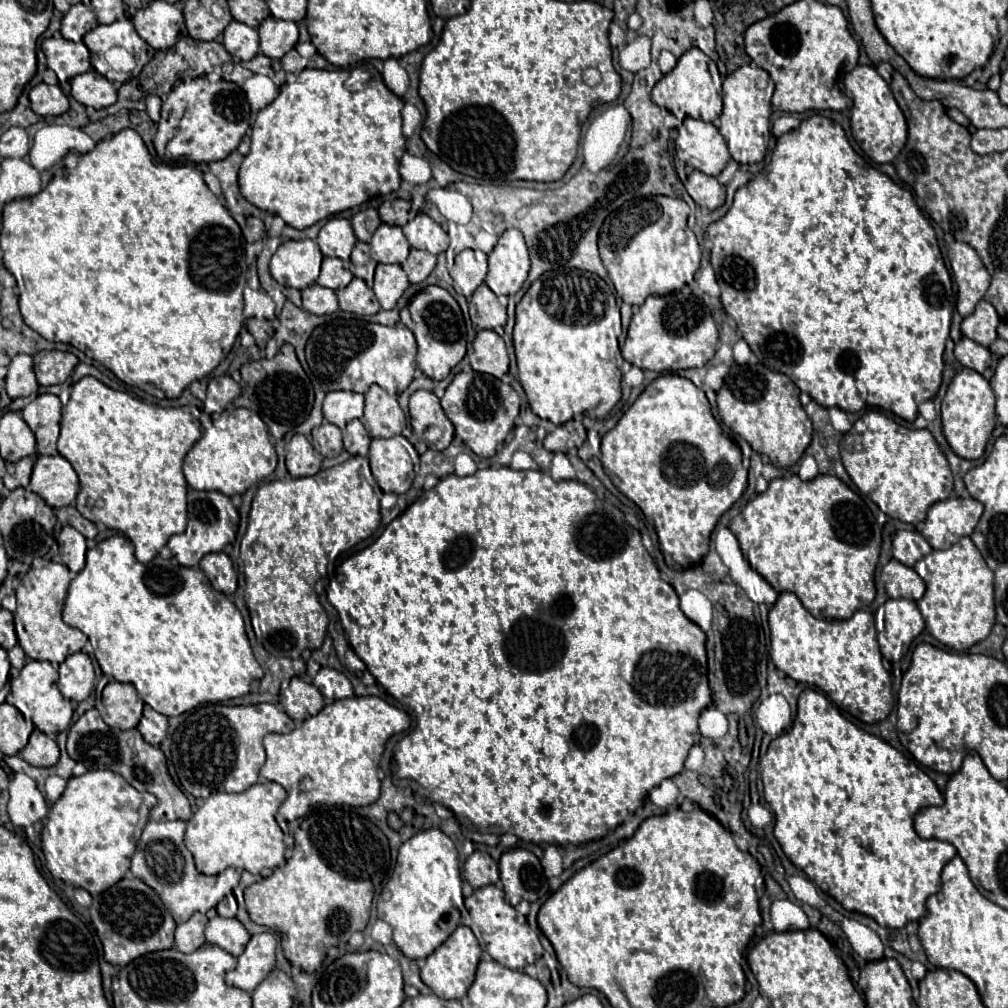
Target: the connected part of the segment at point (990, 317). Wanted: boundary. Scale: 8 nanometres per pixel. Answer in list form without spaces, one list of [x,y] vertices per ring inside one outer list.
[[[982,299],[976,305],[976,311],[962,321],[962,333],[968,339],[972,339],[984,347],[990,347],[998,337],[996,335],[998,323],[1000,323],[1000,317],[998,317],[996,309],[988,301]]]

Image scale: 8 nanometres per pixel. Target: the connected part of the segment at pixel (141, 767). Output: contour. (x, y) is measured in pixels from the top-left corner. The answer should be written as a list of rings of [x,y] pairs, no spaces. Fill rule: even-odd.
[[[98,709],[86,711],[68,731],[68,755],[74,761],[80,761],[86,765],[86,769],[110,769],[118,775],[122,775],[134,789],[138,791],[148,791],[156,795],[158,805],[152,807],[150,817],[156,821],[172,821],[172,819],[182,819],[188,821],[192,811],[186,795],[174,785],[168,769],[166,769],[166,757],[162,751],[142,739],[142,735],[136,729],[120,731],[108,727]]]

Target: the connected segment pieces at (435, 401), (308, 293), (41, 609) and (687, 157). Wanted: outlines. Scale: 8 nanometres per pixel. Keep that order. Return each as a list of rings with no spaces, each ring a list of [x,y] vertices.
[[[416,391],[409,399],[408,408],[412,429],[418,437],[422,437],[424,431],[432,425],[442,431],[442,437],[436,443],[428,443],[430,449],[442,451],[450,445],[450,441],[454,439],[454,425],[444,415],[440,399],[432,391]]]
[[[310,285],[302,291],[302,301],[304,301],[304,311],[312,315],[330,315],[338,309],[338,299],[334,291],[328,291],[326,287],[320,285]]]
[[[54,561],[40,569],[30,569],[20,577],[20,585],[16,587],[18,609],[14,611],[14,625],[18,643],[30,659],[50,661],[54,667],[58,667],[68,655],[82,651],[86,645],[88,637],[80,629],[74,629],[62,621],[62,607],[70,581],[68,567]]]
[[[684,119],[675,139],[679,159],[706,175],[718,175],[730,161],[724,137],[712,123],[700,119]]]

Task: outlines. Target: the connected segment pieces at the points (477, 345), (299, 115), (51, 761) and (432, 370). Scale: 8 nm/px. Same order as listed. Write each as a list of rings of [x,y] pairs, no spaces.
[[[480,331],[472,343],[471,354],[467,354],[470,365],[478,373],[502,377],[508,373],[508,351],[504,339],[496,331]]]
[[[362,63],[350,71],[304,69],[294,83],[284,83],[280,95],[258,111],[252,125],[250,153],[244,157],[238,183],[240,193],[262,211],[280,215],[294,229],[308,229],[314,223],[358,207],[376,195],[398,191],[398,163],[406,151],[400,111],[404,101],[382,81],[372,63]]]
[[[38,729],[32,731],[28,745],[18,755],[34,767],[52,767],[58,763],[58,757],[60,757],[56,741]]]
[[[430,285],[422,293],[418,293],[408,307],[400,311],[400,321],[414,333],[418,343],[418,369],[426,373],[430,379],[440,381],[450,375],[452,367],[456,367],[466,355],[466,325],[456,299],[442,287]]]

